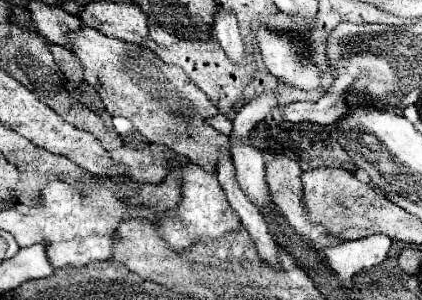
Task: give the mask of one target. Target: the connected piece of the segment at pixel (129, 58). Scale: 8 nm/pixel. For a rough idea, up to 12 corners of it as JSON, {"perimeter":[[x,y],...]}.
{"perimeter":[[86,25],[66,33],[110,115],[214,173],[230,139],[180,67]]}

